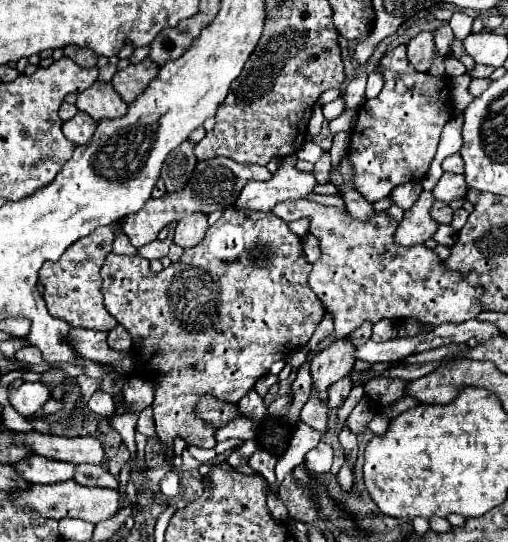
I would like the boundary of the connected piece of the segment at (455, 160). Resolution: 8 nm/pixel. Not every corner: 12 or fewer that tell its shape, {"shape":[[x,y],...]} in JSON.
{"shape":[[459,154],[443,160],[445,172],[463,174],[463,160]]}

